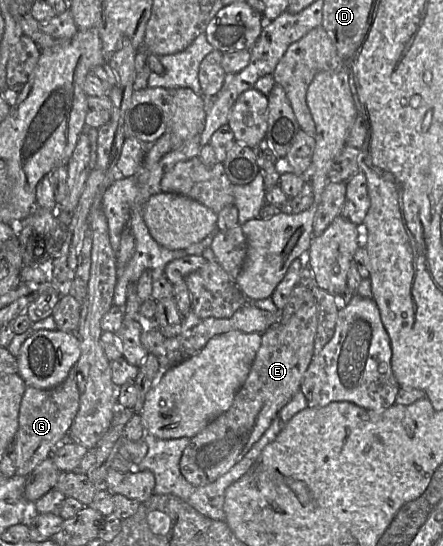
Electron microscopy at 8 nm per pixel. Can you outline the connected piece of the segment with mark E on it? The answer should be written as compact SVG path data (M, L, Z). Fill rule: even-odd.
M314 302L299 308L284 324L275 324L262 333L261 346L251 365L249 374L237 392L231 407L210 422L201 432L190 439L180 459L180 471L193 486L206 486L229 471L238 463L269 428L278 412L301 389L301 383L314 356L314 340L318 314Z

